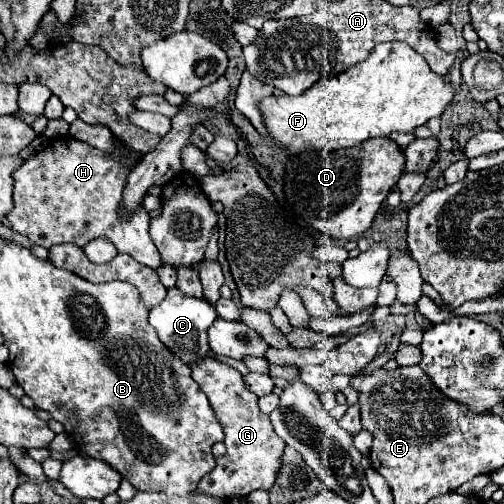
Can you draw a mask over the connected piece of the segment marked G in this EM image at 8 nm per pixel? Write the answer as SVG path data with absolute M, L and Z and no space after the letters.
M211 357L203 359L199 367L191 367L191 371L193 371L193 379L201 387L201 391L207 395L219 423L225 429L223 443L227 447L227 453L217 459L217 467L199 481L197 489L221 499L247 497L251 491L257 491L257 489L269 491L281 467L281 455L283 455L285 443L283 439L275 435L269 415L265 415L259 409L257 395L247 391L243 375L237 369L225 363L219 363Z

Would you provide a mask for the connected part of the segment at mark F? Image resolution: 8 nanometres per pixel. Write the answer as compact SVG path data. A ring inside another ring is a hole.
M387 41L379 43L365 61L341 71L339 75L313 83L313 87L303 95L297 97L271 95L259 103L259 109L263 111L263 119L275 143L283 145L291 153L309 149L335 151L355 147L371 137L387 137L393 131L411 133L415 127L425 125L431 117L439 117L449 107L453 97L455 97L453 83L447 77L431 71L427 61L415 49L411 49L403 41Z

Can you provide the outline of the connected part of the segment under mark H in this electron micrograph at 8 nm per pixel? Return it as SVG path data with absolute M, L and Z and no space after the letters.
M71 135L53 139L45 149L37 151L15 171L15 207L7 213L7 221L11 221L15 231L47 249L57 243L73 243L83 247L97 237L105 237L119 253L127 253L141 265L157 269L163 263L149 237L147 209L141 205L133 209L129 217L119 213L129 171L131 169L125 163Z

